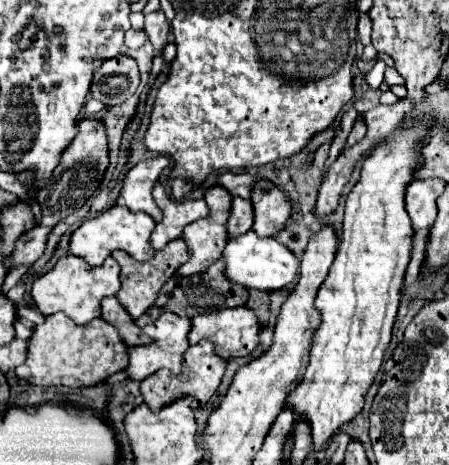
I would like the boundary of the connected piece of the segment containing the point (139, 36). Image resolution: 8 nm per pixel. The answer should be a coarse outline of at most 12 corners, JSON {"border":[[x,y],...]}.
{"border":[[130,28],[126,32],[126,46],[140,48],[148,38],[146,32]]}

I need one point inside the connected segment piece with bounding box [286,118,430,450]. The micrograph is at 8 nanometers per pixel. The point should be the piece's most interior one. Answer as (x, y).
(358, 301)

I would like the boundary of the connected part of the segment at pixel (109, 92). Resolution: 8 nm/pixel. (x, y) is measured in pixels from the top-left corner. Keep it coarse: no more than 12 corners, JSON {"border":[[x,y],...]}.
{"border":[[134,58],[104,60],[90,96],[106,106],[130,98],[140,74]]}

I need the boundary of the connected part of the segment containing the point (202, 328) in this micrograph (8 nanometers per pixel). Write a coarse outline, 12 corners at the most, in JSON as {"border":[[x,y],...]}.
{"border":[[246,306],[194,316],[188,342],[210,340],[224,360],[258,344]]}

